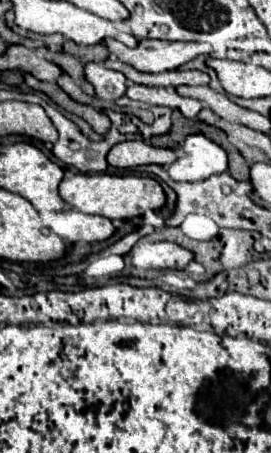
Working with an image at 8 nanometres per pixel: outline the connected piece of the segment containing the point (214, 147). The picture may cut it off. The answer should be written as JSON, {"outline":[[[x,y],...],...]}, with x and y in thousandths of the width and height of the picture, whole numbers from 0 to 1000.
{"outline":[[[701,296],[664,331],[664,349],[620,366],[620,384],[649,402],[745,402],[834,375],[834,336],[753,296]]]}

